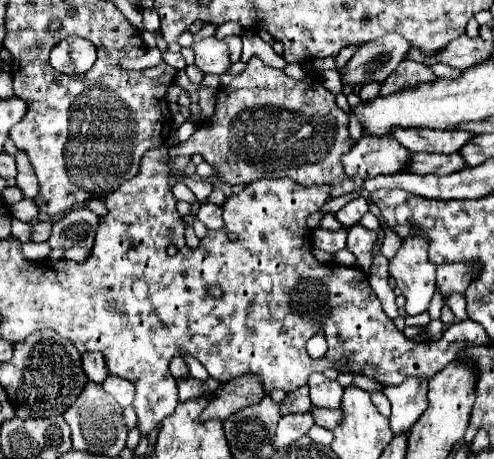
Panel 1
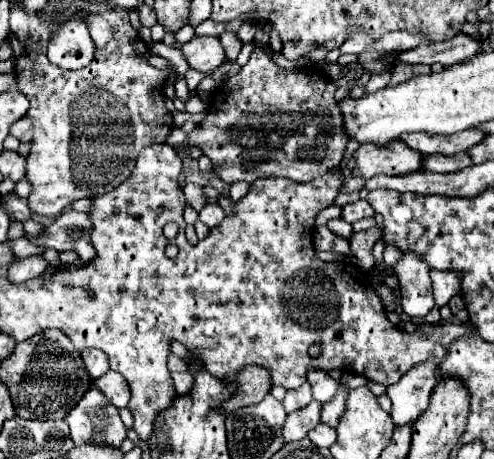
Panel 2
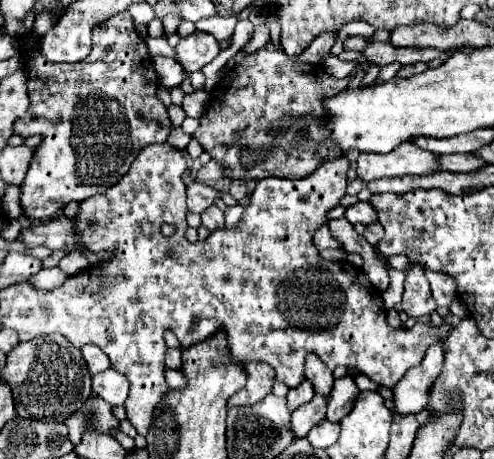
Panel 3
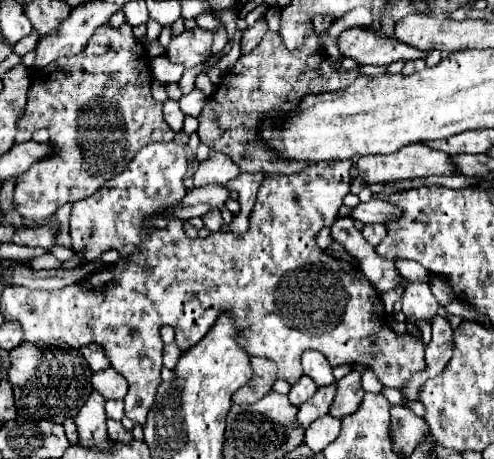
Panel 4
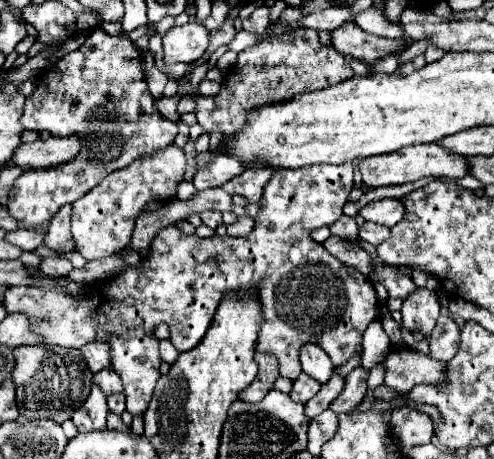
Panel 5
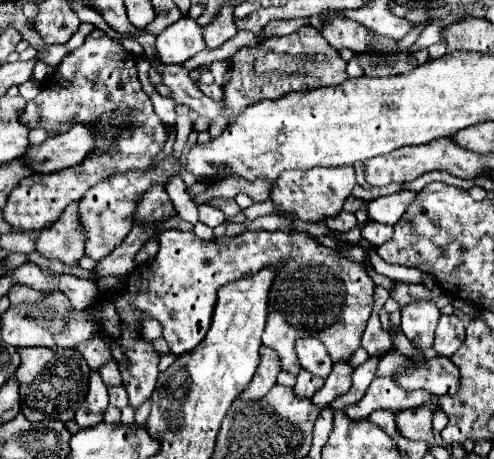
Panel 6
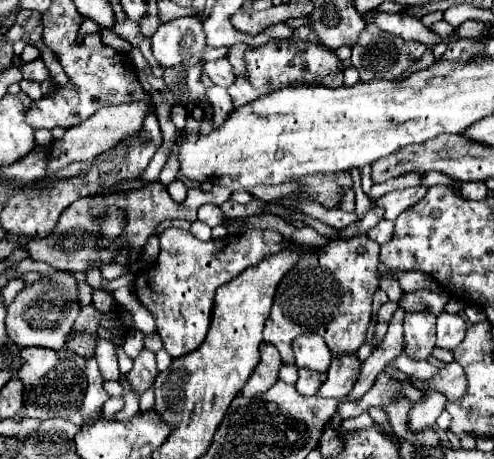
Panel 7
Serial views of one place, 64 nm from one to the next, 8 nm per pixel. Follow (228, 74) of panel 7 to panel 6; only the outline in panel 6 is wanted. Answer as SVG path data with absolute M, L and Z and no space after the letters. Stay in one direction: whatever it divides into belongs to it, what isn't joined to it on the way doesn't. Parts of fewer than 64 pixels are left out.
M214 62L214 64L210 66L210 70L212 70L212 74L214 74L216 82L218 82L220 86L224 86L224 84L226 84L226 80L228 80L228 72L230 72L228 64L224 64L224 62Z

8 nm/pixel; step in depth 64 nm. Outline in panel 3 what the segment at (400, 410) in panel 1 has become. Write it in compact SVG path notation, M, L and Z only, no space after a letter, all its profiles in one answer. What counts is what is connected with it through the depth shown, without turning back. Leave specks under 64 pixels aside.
M432 344L420 366L410 368L392 388L394 412L400 416L418 414L428 406L428 388L436 382L444 364L444 346Z

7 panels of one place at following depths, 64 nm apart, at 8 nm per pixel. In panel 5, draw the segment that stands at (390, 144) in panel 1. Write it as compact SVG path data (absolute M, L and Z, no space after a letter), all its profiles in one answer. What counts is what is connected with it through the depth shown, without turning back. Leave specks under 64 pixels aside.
M414 144L412 148L400 148L400 152L392 152L392 156L370 156L368 160L360 160L358 168L368 188L380 188L380 186L416 182L426 176L464 178L468 174L468 160L460 154L446 152L446 148L438 144Z

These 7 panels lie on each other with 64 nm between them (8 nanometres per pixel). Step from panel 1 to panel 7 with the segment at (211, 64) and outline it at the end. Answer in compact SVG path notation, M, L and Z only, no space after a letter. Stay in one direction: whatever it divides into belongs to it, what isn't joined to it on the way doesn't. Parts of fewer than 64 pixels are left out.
M196 16L166 22L152 36L152 52L162 66L180 66L204 48L206 36Z

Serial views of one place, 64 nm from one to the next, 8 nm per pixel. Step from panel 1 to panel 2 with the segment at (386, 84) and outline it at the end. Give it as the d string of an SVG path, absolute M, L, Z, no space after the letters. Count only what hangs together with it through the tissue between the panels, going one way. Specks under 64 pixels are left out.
M398 62L398 64L392 68L390 86L392 86L392 84L400 84L400 82L404 82L404 80L410 80L412 76L418 76L418 74L430 74L430 66L420 66L420 64L404 64L404 62Z

